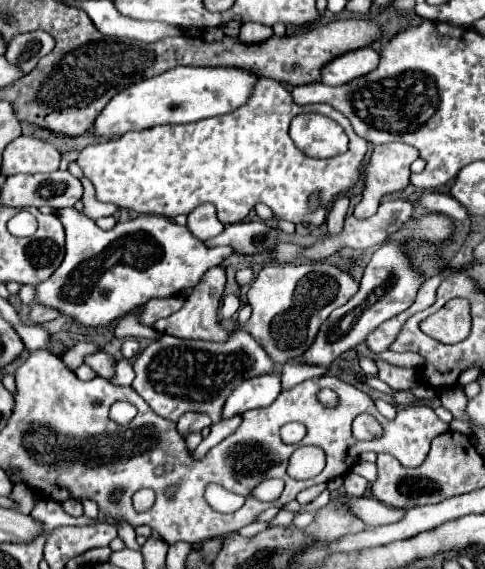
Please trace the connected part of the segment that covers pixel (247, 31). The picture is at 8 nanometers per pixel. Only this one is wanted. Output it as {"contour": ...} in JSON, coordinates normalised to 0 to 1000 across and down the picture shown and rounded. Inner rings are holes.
{"contour":[[[518,39],[518,42],[501,42],[497,56],[493,56],[493,67],[501,74],[542,74],[551,67],[563,63],[563,49],[559,46],[546,46],[546,42],[534,42],[534,39]]]}

